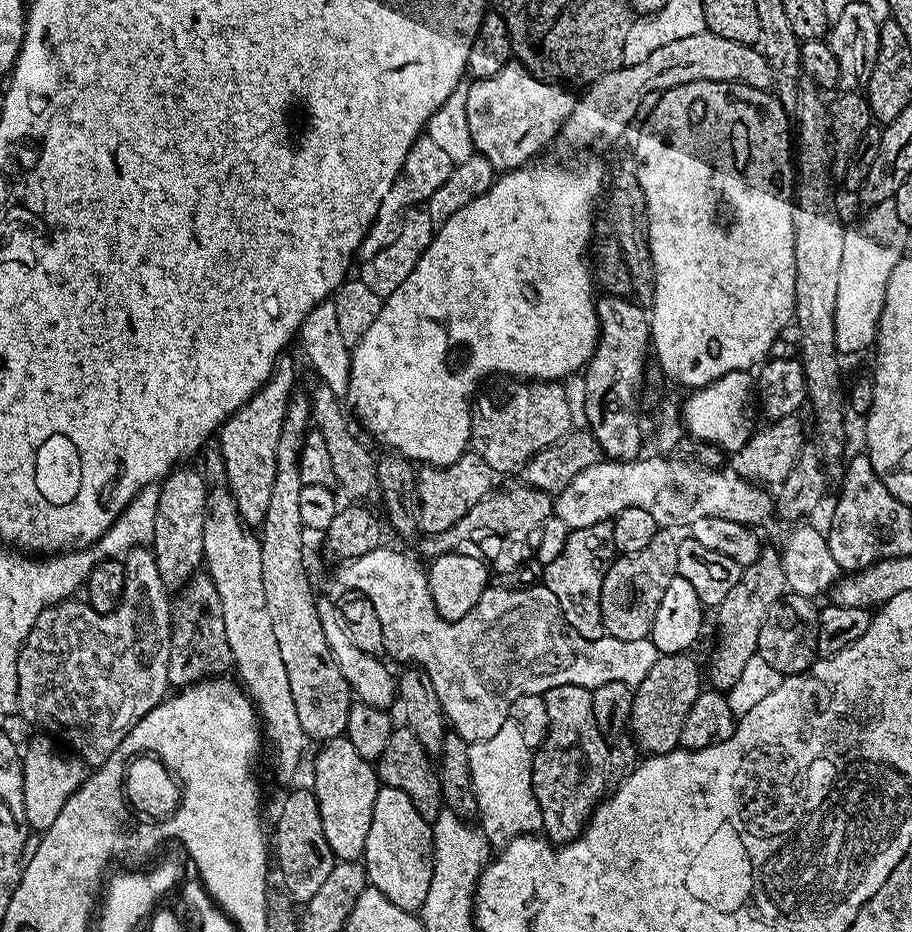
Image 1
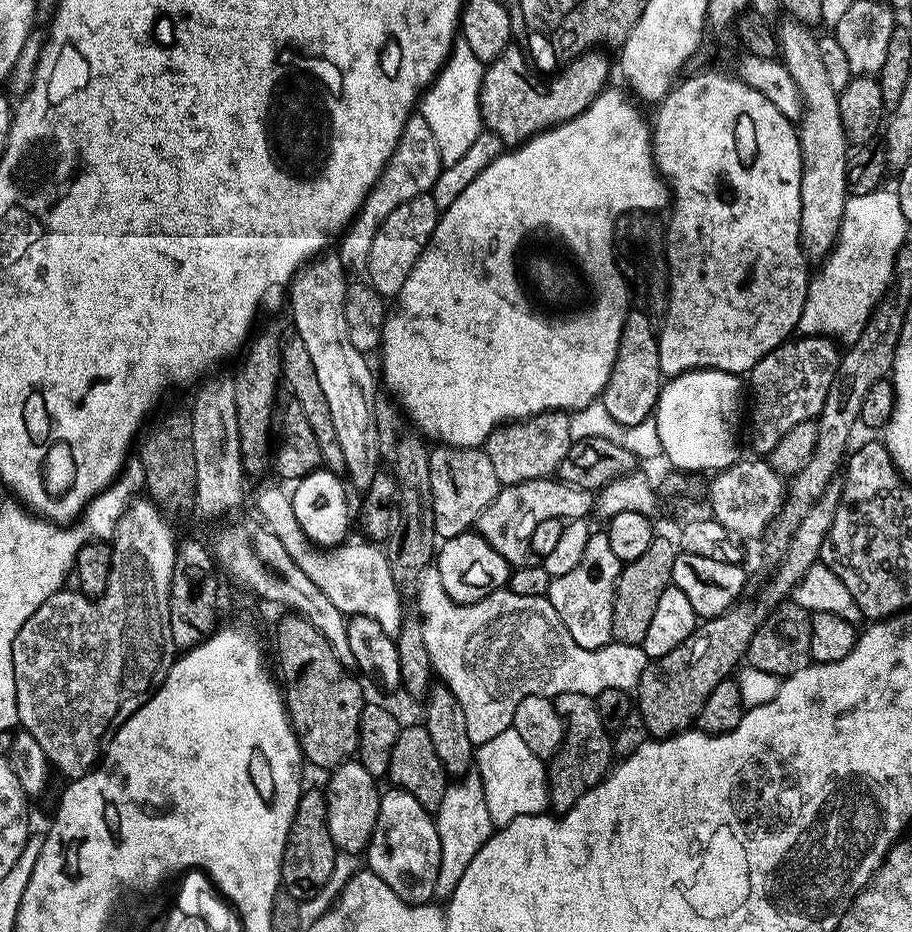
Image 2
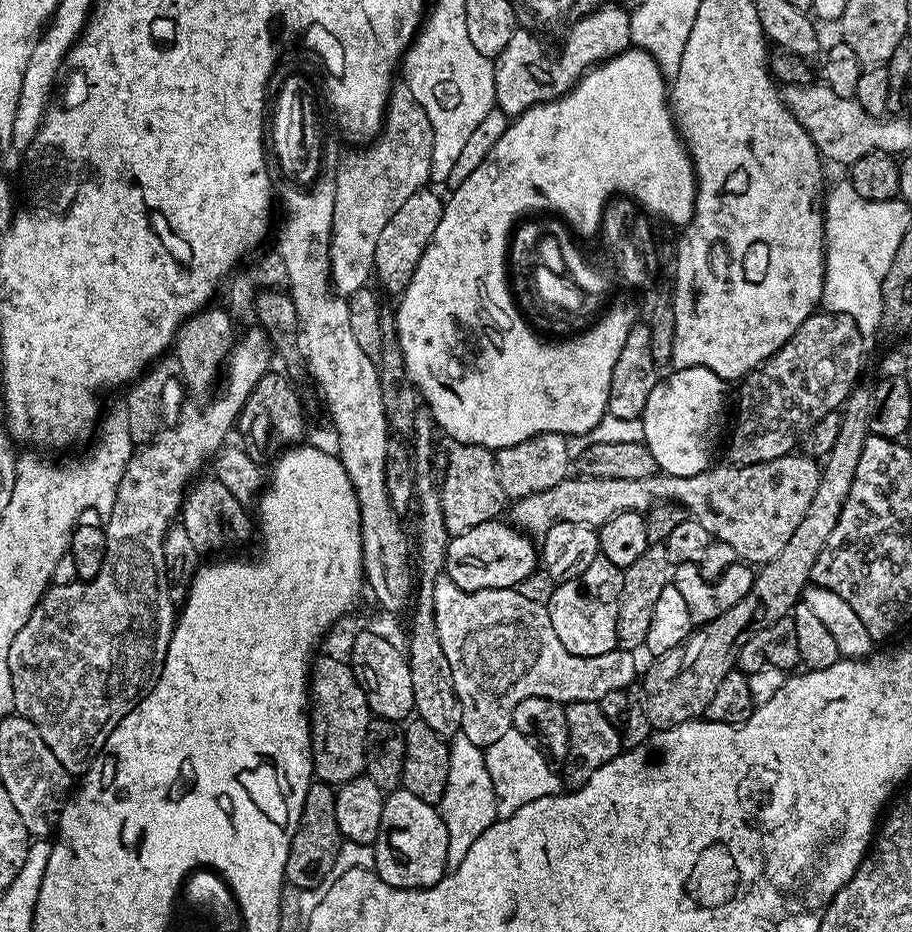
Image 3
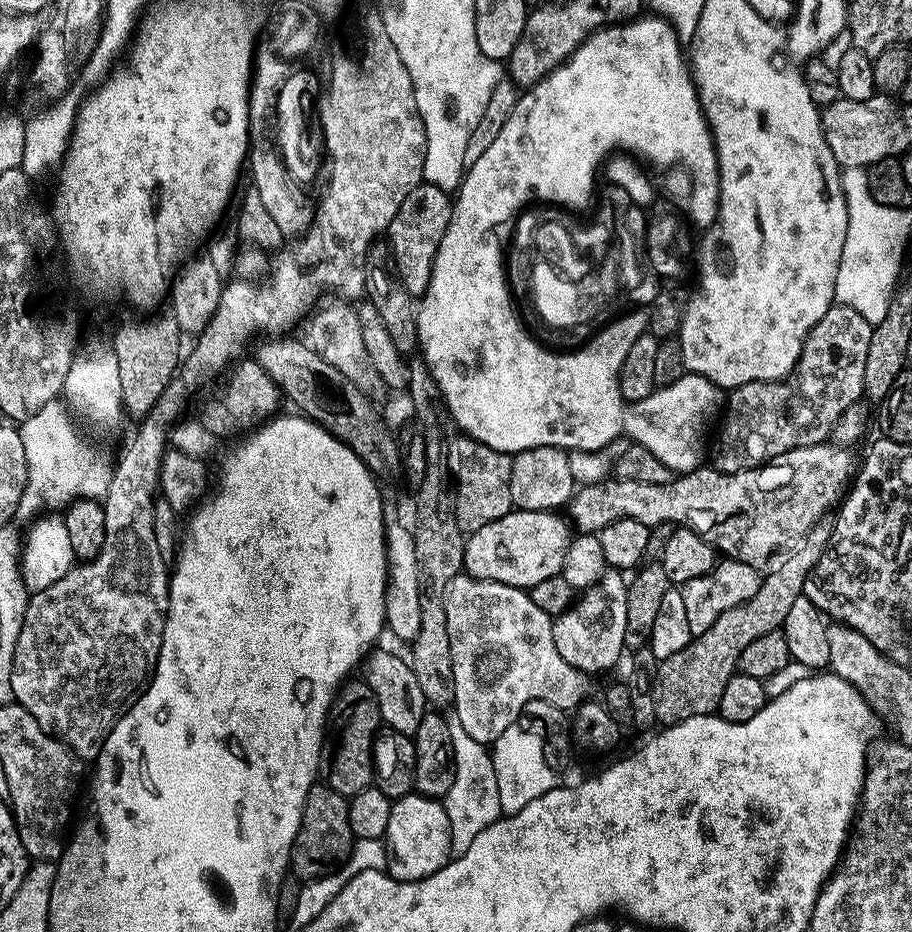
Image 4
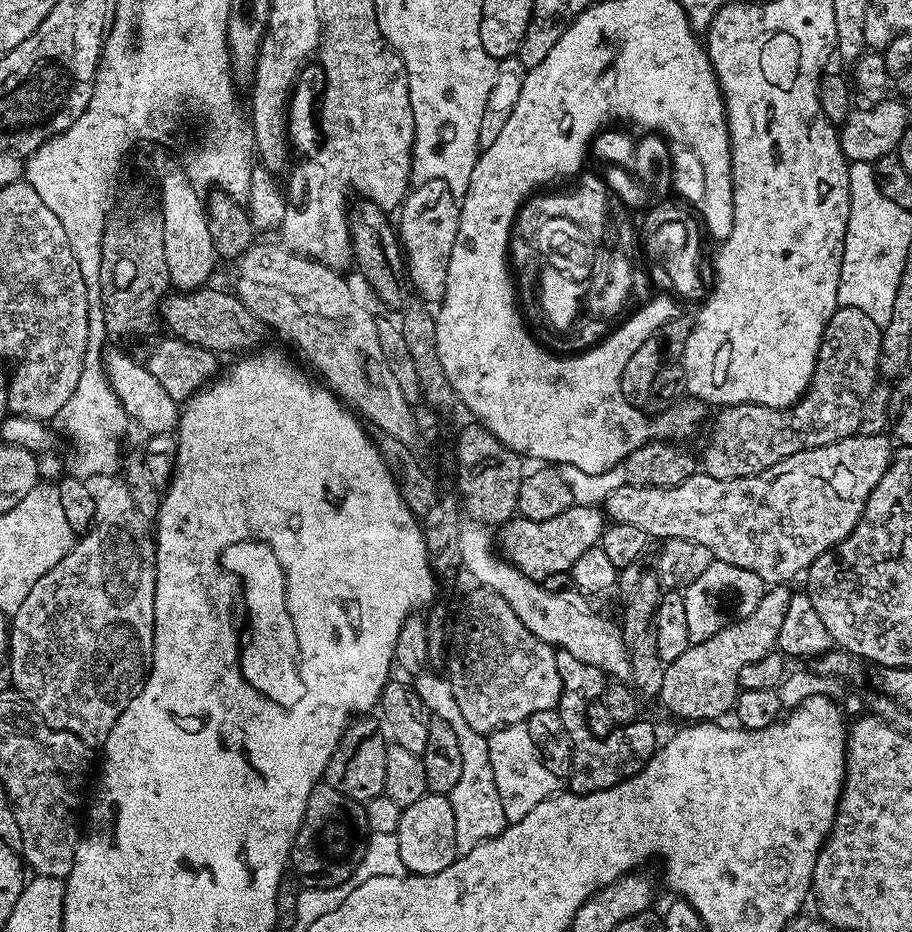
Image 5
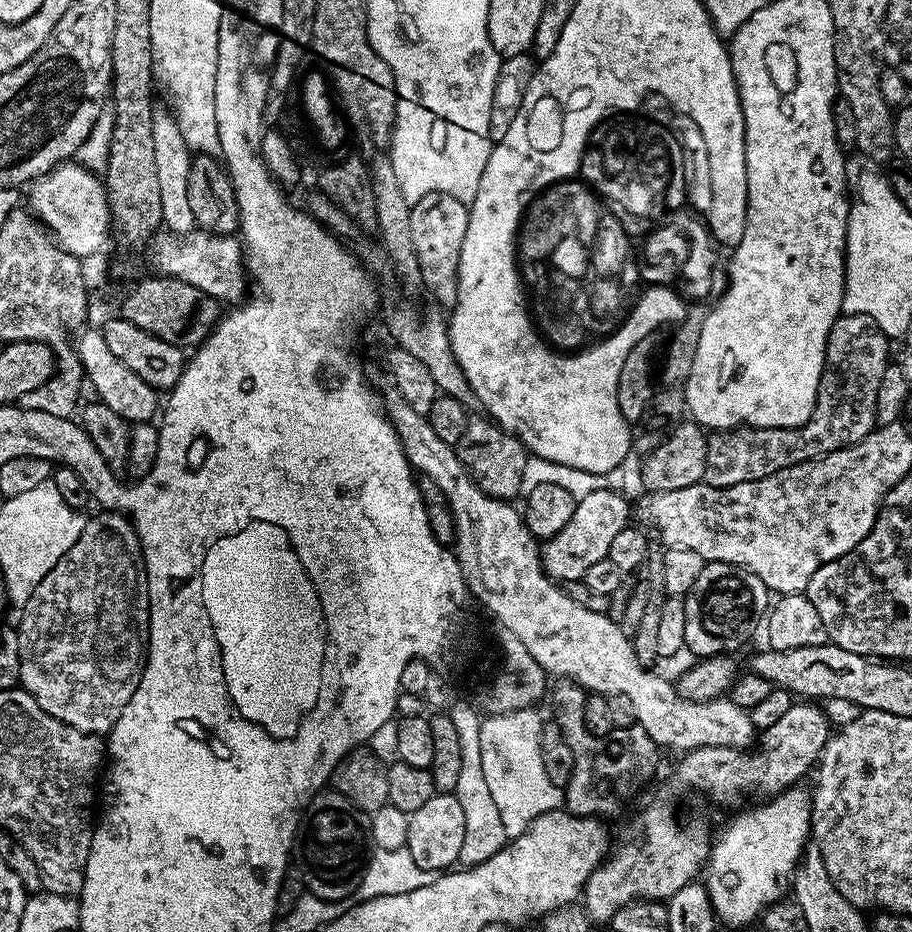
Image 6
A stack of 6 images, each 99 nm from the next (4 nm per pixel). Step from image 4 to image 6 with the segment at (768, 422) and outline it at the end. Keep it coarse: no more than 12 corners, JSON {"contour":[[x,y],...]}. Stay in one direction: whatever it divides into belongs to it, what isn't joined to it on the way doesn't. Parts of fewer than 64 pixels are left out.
{"contour":[[842,314],[810,418],[716,430],[703,483],[754,482],[877,427],[889,337]]}

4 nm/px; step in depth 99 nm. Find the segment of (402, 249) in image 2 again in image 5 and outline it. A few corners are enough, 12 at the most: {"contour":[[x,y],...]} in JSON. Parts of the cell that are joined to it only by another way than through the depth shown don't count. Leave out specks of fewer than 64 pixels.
{"contour":[[441,180],[398,209],[413,293],[444,303],[460,200]]}

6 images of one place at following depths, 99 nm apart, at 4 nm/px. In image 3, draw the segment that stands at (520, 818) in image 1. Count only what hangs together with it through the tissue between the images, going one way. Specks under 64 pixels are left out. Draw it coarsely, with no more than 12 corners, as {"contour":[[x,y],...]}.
{"contour":[[517,728],[483,749],[497,817],[559,796],[562,776]]}

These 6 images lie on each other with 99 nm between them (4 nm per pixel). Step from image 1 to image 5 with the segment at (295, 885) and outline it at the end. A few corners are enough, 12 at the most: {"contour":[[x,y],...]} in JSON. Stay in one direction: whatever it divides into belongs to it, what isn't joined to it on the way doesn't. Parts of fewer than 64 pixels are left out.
{"contour":[[308,795],[291,871],[304,888],[348,884],[369,835],[357,801]]}

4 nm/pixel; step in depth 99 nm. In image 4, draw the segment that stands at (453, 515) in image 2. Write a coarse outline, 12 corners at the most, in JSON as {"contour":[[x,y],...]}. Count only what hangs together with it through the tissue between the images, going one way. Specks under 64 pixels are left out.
{"contour":[[474,438],[450,442],[456,521],[466,534],[498,522],[512,456]]}

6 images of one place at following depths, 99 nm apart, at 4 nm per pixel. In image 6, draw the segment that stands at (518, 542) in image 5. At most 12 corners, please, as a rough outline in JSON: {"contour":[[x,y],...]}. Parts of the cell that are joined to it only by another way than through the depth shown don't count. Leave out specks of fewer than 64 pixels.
{"contour":[[596,486],[543,541],[557,582],[583,581],[630,524],[619,491]]}

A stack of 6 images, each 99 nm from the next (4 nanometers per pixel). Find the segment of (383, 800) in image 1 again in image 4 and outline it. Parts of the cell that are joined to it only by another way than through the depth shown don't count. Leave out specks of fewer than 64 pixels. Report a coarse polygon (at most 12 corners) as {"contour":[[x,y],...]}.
{"contour":[[392,801],[386,871],[425,880],[453,855],[443,803]]}

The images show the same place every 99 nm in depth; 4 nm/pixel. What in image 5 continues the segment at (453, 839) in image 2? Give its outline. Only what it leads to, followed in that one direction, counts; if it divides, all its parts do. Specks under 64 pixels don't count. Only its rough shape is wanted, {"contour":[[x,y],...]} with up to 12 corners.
{"contour":[[418,674],[425,711],[457,735],[462,771],[450,799],[457,853],[509,823],[487,737],[467,725],[447,677]]}

